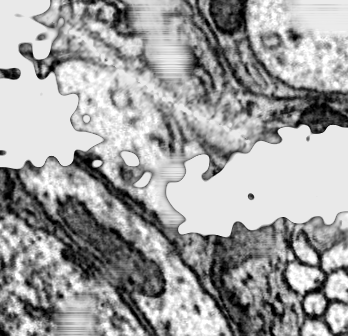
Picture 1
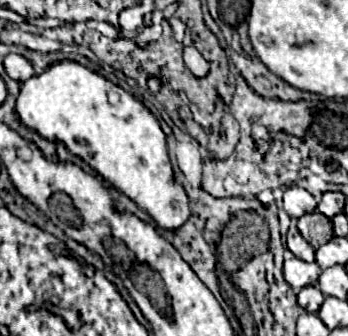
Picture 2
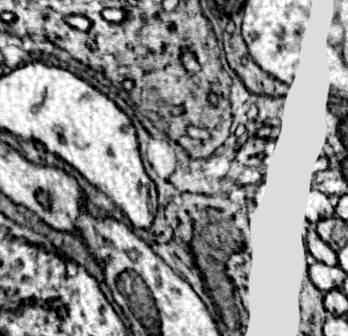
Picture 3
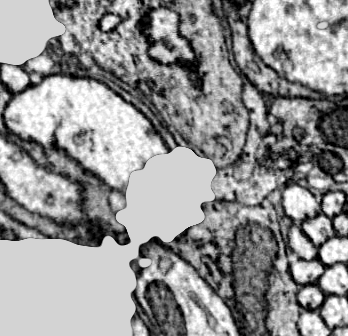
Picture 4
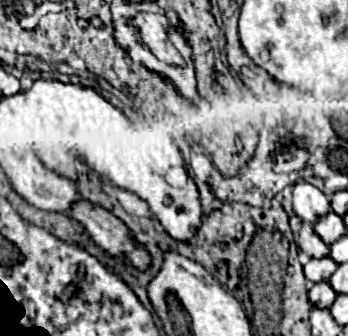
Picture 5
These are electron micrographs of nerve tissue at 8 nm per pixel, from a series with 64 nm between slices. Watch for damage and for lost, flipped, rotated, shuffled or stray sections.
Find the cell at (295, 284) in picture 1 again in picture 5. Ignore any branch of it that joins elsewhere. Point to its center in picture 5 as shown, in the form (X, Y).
(318, 270)

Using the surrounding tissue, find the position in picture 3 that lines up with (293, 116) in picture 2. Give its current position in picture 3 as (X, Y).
(276, 113)

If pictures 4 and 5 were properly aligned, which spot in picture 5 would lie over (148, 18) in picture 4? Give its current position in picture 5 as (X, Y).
(138, 19)

